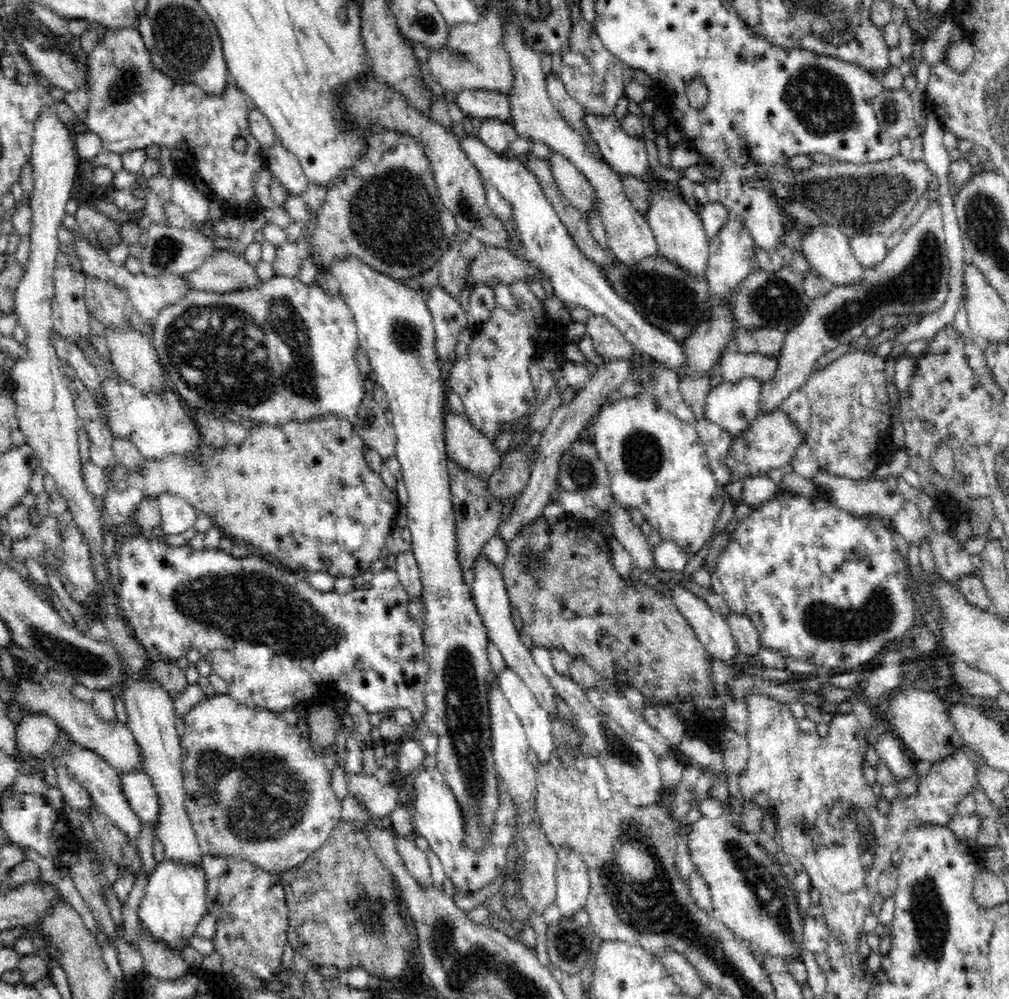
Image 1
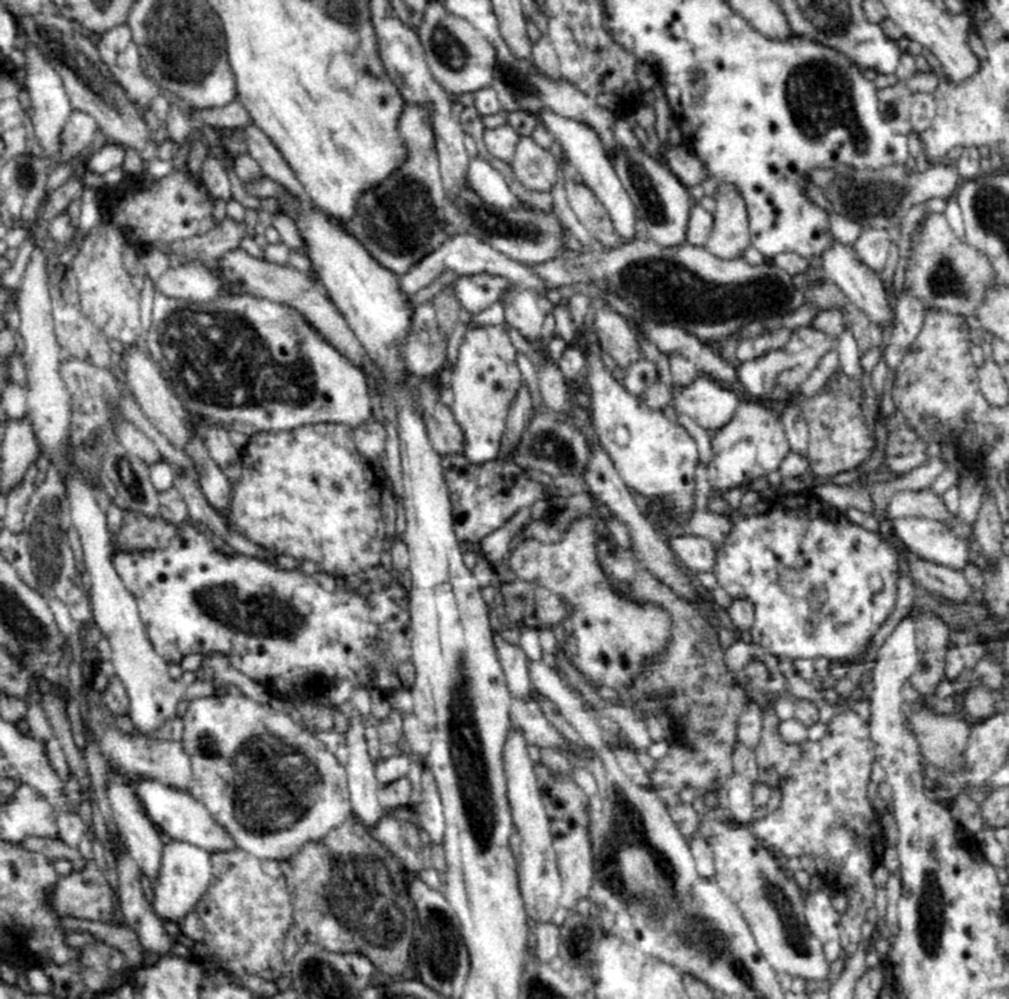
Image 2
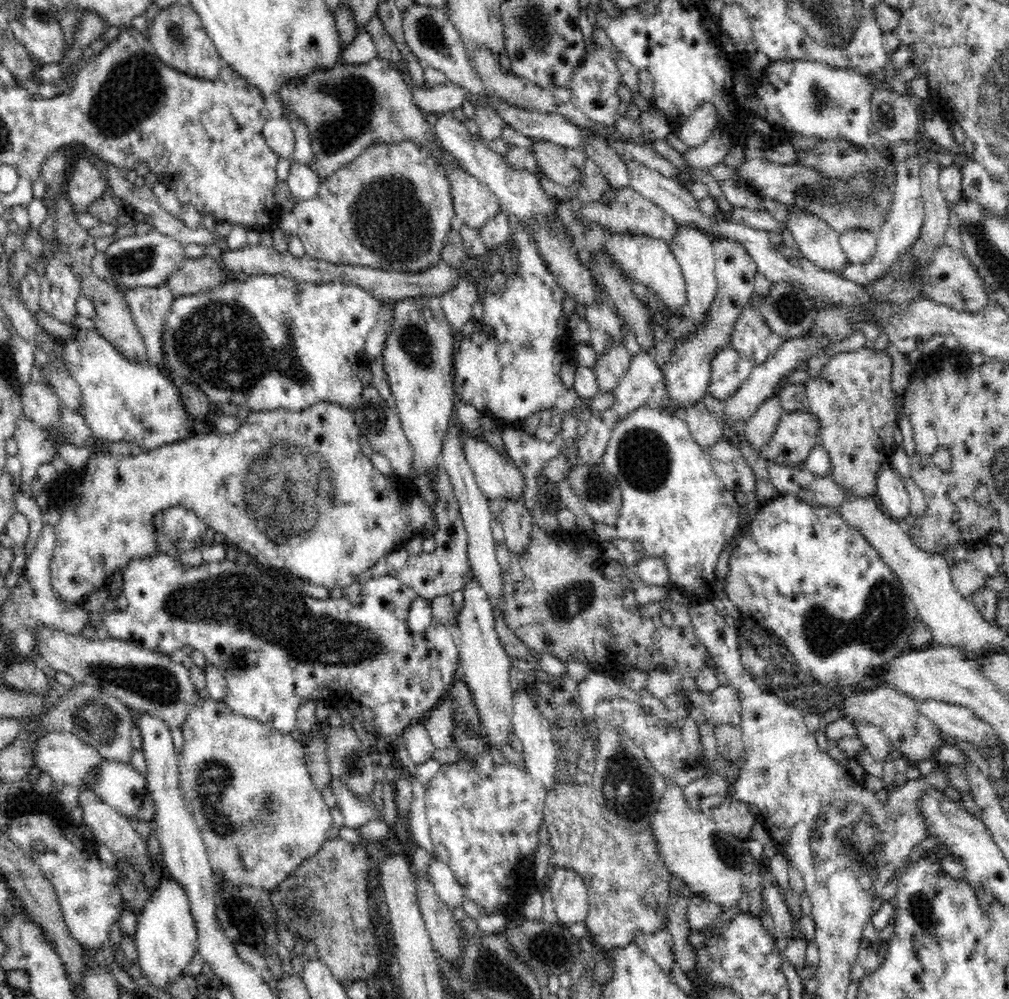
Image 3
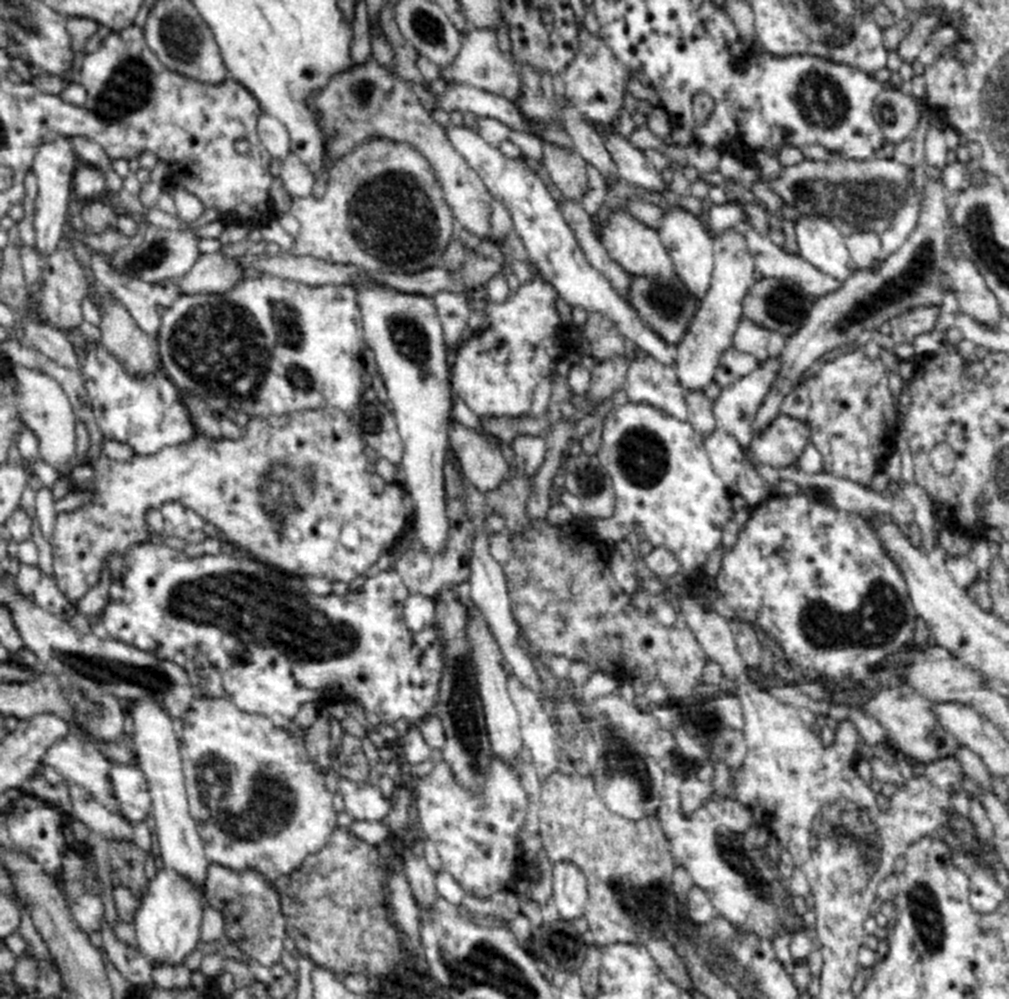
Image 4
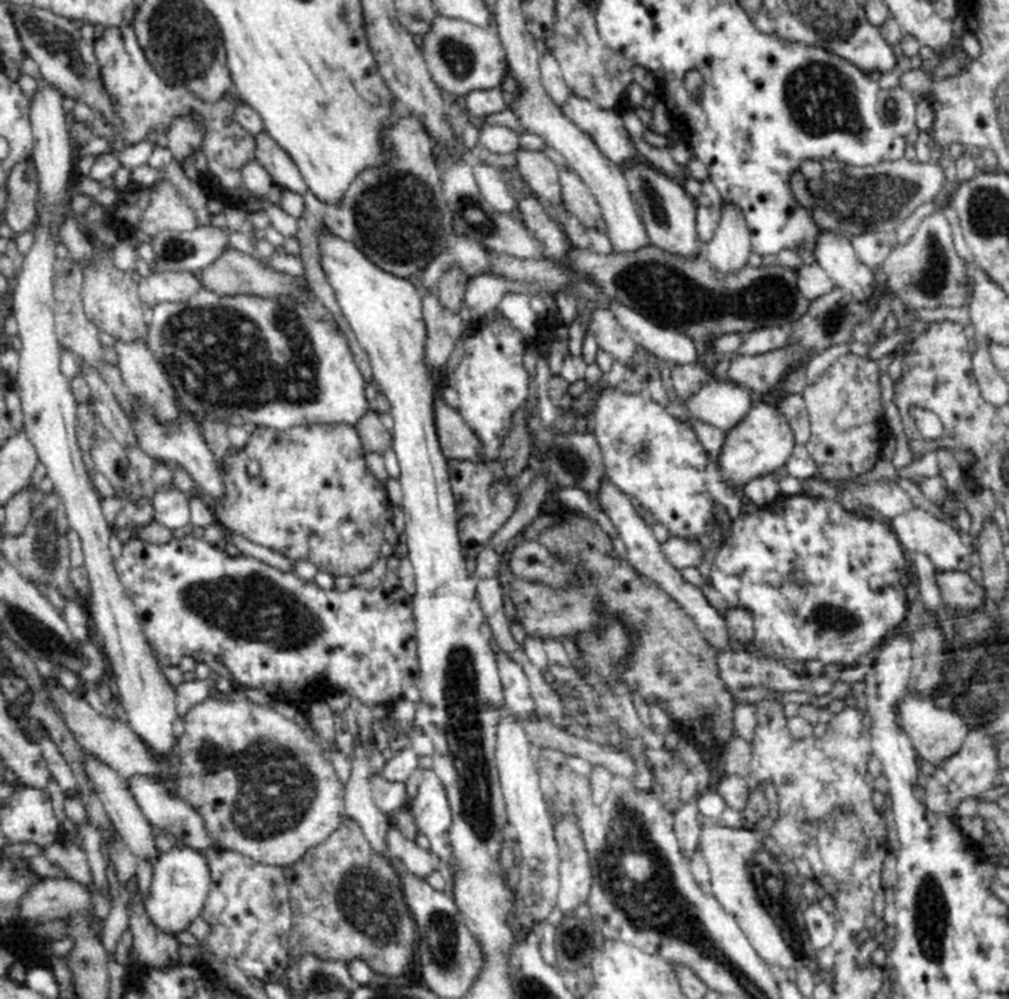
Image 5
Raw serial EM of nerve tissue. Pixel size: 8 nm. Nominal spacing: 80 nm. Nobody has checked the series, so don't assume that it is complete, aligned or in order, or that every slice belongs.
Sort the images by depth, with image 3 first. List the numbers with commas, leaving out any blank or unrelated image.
3, 4, 1, 5, 2

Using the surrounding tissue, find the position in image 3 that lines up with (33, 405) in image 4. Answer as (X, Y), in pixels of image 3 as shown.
(33, 405)

